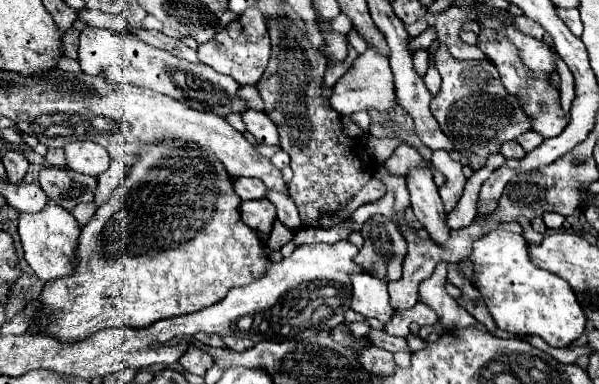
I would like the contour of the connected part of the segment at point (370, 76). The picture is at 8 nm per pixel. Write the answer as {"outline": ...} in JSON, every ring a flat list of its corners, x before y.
{"outline":[[367,48,363,56,357,56,357,60,345,72,345,76,333,86,333,94,331,94,331,106,343,116,349,116,357,110,387,112,395,102,397,102,397,96,395,96,395,84,393,84,389,60,381,56,375,48]]}

